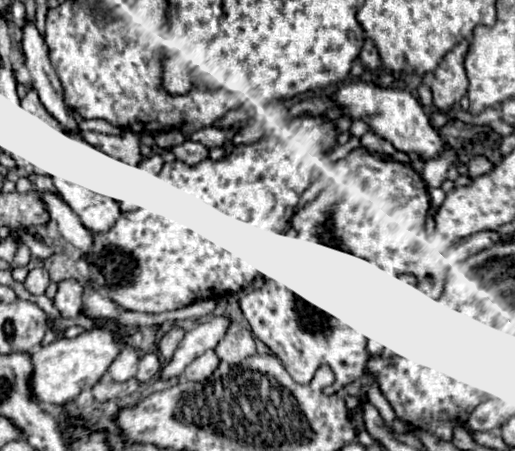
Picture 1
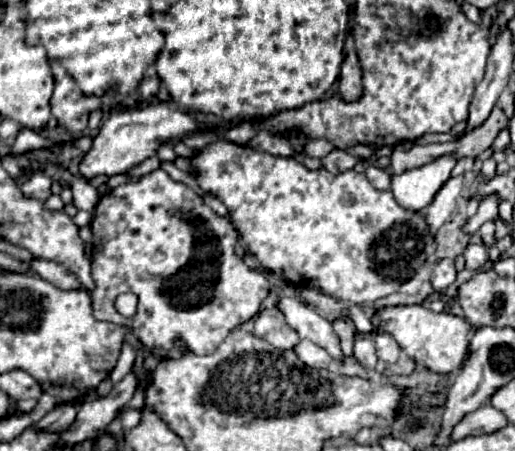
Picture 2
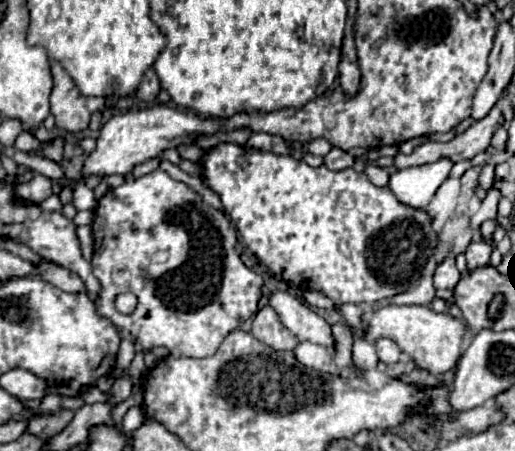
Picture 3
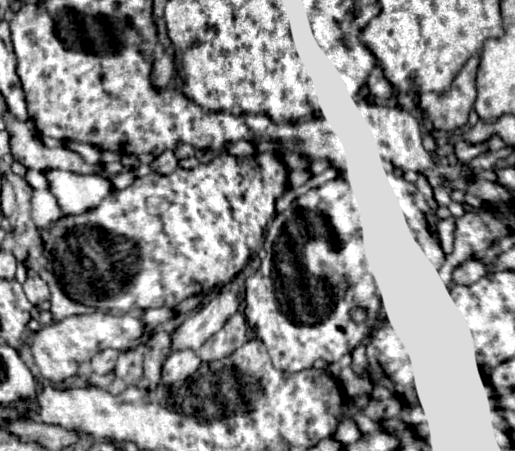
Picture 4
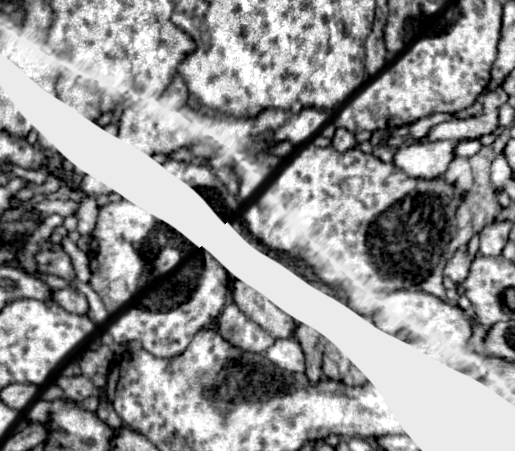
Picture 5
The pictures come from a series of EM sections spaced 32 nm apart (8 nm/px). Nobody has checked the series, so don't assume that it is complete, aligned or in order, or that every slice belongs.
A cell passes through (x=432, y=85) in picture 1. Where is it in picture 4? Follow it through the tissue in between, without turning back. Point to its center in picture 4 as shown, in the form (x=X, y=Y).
(x=452, y=111)

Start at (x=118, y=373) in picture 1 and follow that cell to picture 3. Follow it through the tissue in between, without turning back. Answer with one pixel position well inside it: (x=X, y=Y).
(x=387, y=352)

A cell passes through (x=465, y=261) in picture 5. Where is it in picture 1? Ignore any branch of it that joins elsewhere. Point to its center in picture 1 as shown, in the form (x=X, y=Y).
(x=68, y=299)

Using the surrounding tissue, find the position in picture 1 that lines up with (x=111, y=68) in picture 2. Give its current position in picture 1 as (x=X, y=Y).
(x=408, y=45)

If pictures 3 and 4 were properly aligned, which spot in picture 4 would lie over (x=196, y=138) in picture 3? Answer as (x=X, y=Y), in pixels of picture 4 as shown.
(x=300, y=145)

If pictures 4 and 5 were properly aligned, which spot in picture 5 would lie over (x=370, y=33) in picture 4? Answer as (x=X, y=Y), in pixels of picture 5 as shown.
(x=183, y=40)

